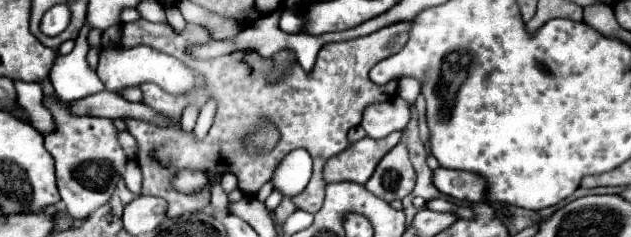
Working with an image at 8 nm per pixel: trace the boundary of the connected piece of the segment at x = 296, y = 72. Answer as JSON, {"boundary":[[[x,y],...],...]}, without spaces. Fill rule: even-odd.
{"boundary":[[[137,20],[137,22],[125,24],[119,46],[133,48],[139,44],[147,44],[159,52],[179,58],[195,74],[205,78],[203,88],[187,92],[187,94],[179,94],[179,96],[163,92],[163,88],[159,88],[157,84],[145,82],[139,86],[143,92],[143,104],[151,106],[153,110],[157,110],[161,114],[167,114],[173,120],[173,126],[169,126],[169,128],[159,128],[149,122],[141,122],[141,120],[125,120],[131,136],[139,144],[137,162],[143,172],[141,196],[165,198],[169,204],[167,216],[177,218],[177,216],[191,214],[199,208],[209,206],[209,198],[211,198],[209,188],[211,188],[213,178],[219,178],[221,174],[227,174],[227,172],[231,172],[239,178],[239,190],[243,194],[255,196],[259,192],[259,188],[269,180],[269,174],[273,174],[275,168],[279,166],[279,162],[287,156],[287,152],[291,152],[295,148],[305,148],[313,158],[313,173],[303,194],[295,196],[293,202],[297,204],[298,209],[315,214],[323,205],[325,197],[327,184],[323,178],[325,162],[349,146],[347,132],[353,126],[359,126],[365,106],[369,106],[371,102],[391,100],[395,96],[397,80],[391,80],[385,86],[377,86],[377,84],[369,82],[367,74],[379,60],[399,52],[405,46],[405,42],[409,38],[409,30],[411,30],[411,22],[397,22],[397,24],[385,26],[373,34],[357,38],[357,40],[329,42],[319,50],[319,56],[317,56],[317,62],[315,62],[315,68],[311,74],[305,74],[301,66],[293,66],[289,70],[289,74],[283,78],[283,82],[269,84],[265,80],[265,76],[269,74],[273,62],[269,58],[259,56],[253,50],[237,50],[233,54],[227,54],[227,56],[221,56],[221,58],[215,58],[209,62],[193,60],[191,56],[187,56],[185,54],[187,46],[211,40],[211,36],[199,26],[187,24],[187,28],[183,32],[175,32],[169,24],[153,24],[147,20]],[[211,96],[217,100],[215,122],[213,122],[207,138],[203,142],[195,142],[193,132],[181,130],[181,124],[179,124],[181,112],[189,104],[195,104],[201,108]],[[263,120],[269,120],[271,124],[275,124],[275,128],[281,132],[281,138],[273,150],[261,152],[261,154],[249,154],[247,148],[243,146],[241,138],[249,132],[247,128],[257,128],[259,122],[263,122]],[[181,168],[193,168],[193,170],[205,172],[209,176],[207,190],[203,190],[201,194],[193,194],[193,196],[175,192],[171,188],[169,180]]]}

